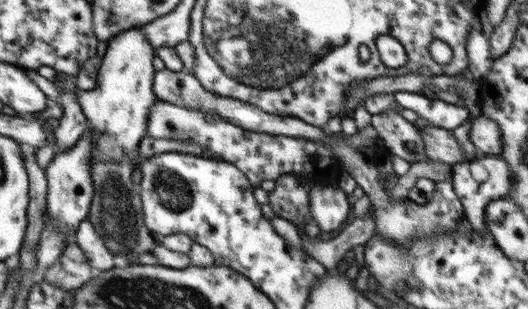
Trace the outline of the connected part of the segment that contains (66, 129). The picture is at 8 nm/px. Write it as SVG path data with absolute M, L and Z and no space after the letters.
M22 68L29 79L45 92L48 99L62 104L64 113L59 119L57 127L53 130L57 153L62 153L68 148L77 145L78 140L87 131L87 118L84 116L82 107L77 103L77 91L59 92L52 81L42 77L37 70Z

